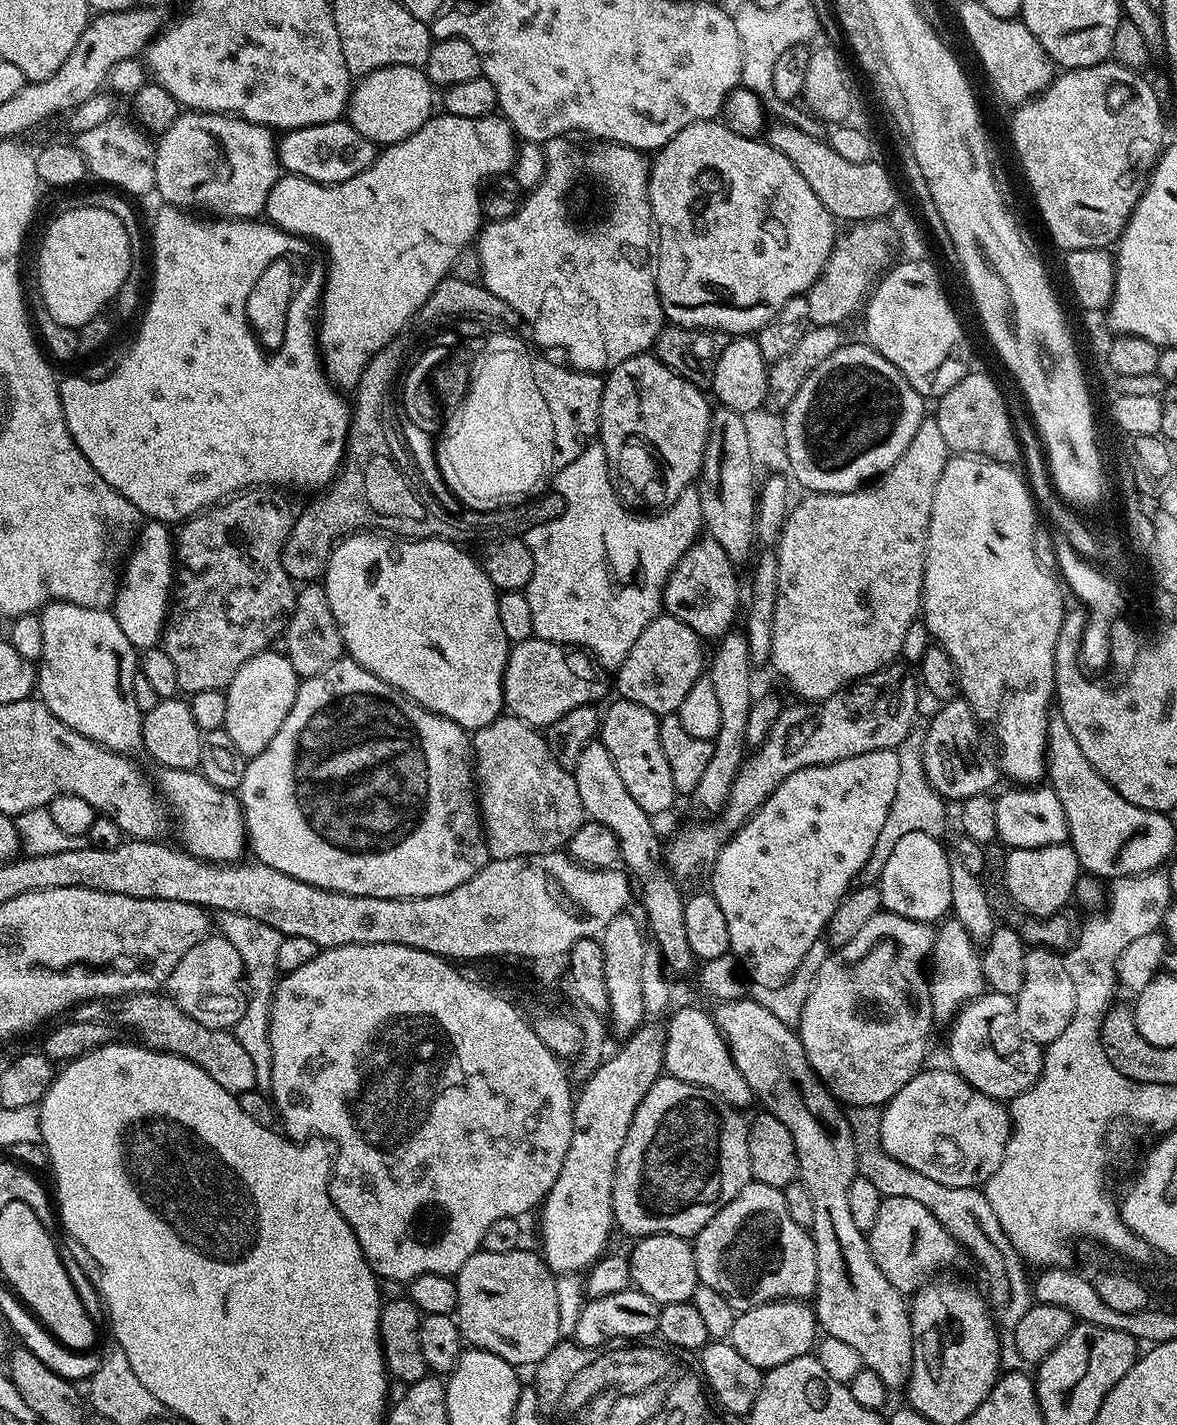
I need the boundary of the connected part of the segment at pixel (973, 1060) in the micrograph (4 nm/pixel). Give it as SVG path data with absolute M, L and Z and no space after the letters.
M988 990L977 1000L970 1001L950 1025L952 1033L948 1036L948 1056L951 1067L959 1076L966 1078L970 1086L982 1090L990 1098L1001 1102L1011 1102L1018 1094L1027 1092L1044 1067L1044 1053L1041 1045L1033 1040L1020 1038L1020 1041L1002 1056L995 1048L992 1031L1003 1024L1012 1024L1016 1001L1006 994Z

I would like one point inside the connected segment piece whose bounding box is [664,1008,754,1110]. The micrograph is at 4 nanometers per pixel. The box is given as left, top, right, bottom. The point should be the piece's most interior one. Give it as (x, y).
(695, 1052)

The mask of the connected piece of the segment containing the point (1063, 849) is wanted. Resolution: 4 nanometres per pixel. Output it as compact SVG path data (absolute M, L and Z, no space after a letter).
M1065 842L1062 844L1051 844L1041 848L1014 848L1007 853L1008 857L1004 860L1004 880L1003 887L1009 896L1020 905L1024 911L1034 914L1035 916L1053 916L1069 907L1076 891L1076 883L1080 881L1082 869L1080 859L1072 849L1071 844Z

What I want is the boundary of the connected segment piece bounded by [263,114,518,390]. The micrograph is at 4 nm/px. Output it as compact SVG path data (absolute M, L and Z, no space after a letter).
M436 114L433 115L432 119L427 120L417 132L410 134L410 138L406 138L397 144L387 145L377 155L375 162L370 167L362 170L362 174L354 174L354 178L350 178L346 182L329 185L319 184L313 180L291 174L281 175L280 179L274 182L274 186L266 198L266 206L263 211L267 223L273 224L275 228L280 228L292 236L300 236L305 240L315 242L317 245L325 244L328 247L326 279L322 284L318 312L318 351L327 375L337 389L355 389L356 384L362 378L362 370L366 370L366 366L372 361L374 354L378 354L378 350L382 350L386 345L395 341L405 331L406 328L404 327L411 322L412 318L414 320L421 306L426 302L426 298L430 298L430 294L434 294L436 287L443 280L448 279L454 266L454 258L458 258L458 254L462 254L462 250L469 247L477 239L481 230L480 197L482 189L486 182L493 178L511 173L512 163L516 161L517 147L517 135L504 116L500 114L483 116L482 118L458 118L447 114Z

